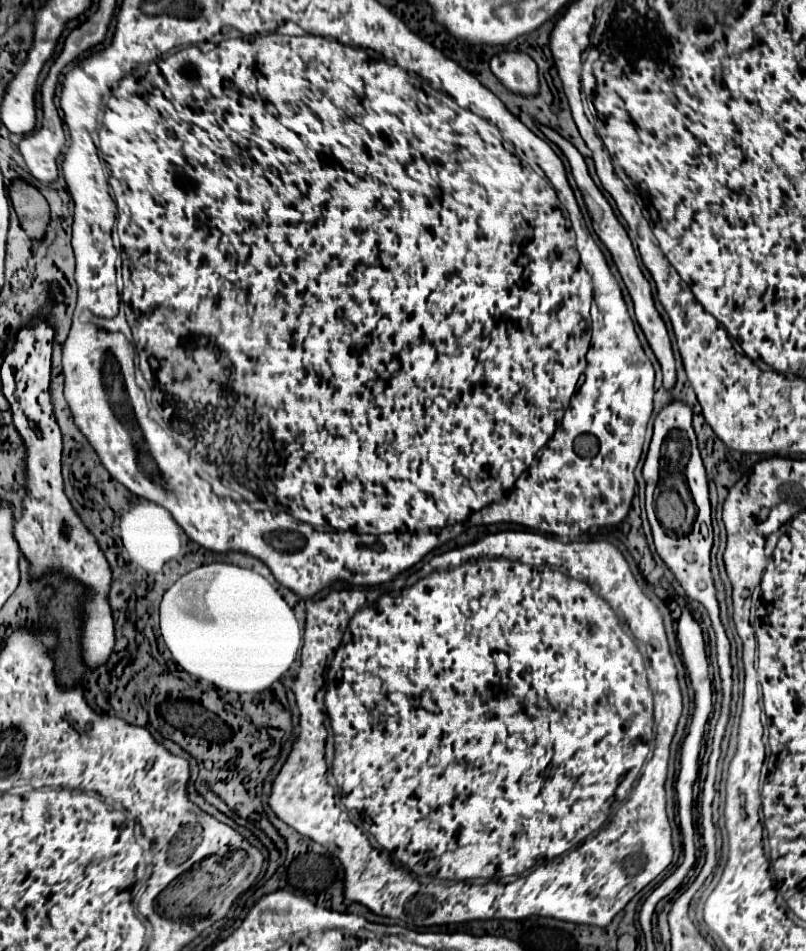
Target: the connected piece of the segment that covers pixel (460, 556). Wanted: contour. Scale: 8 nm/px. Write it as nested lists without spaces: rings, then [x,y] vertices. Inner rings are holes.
[[[528,531],[498,532],[486,535],[473,544],[454,548],[448,552],[434,556],[419,572],[417,572],[417,576],[418,575],[420,577],[429,575],[429,577],[425,577],[425,579],[421,579],[421,581],[415,583],[415,585],[419,585],[419,595],[413,595],[413,597],[407,595],[407,593],[411,593],[411,589],[415,589],[415,585],[409,587],[409,589],[399,591],[399,595],[395,595],[395,597],[391,597],[391,595],[379,597],[379,591],[377,591],[377,589],[341,589],[341,591],[333,589],[333,591],[329,591],[327,597],[324,597],[327,593],[321,593],[321,598],[323,599],[319,599],[319,601],[317,601],[317,599],[307,601],[305,647],[303,647],[303,651],[301,651],[301,671],[299,671],[297,681],[295,681],[295,685],[293,685],[293,691],[295,691],[295,697],[297,697],[297,703],[299,703],[299,711],[301,711],[299,739],[295,741],[293,751],[291,751],[287,763],[283,765],[283,769],[279,771],[279,775],[277,775],[275,781],[273,781],[273,791],[271,791],[271,795],[269,795],[269,805],[271,805],[271,809],[275,811],[275,815],[277,815],[279,819],[283,819],[283,821],[285,821],[287,825],[291,825],[295,831],[299,831],[301,835],[313,839],[315,843],[319,843],[319,845],[327,847],[331,853],[335,853],[335,855],[339,857],[339,861],[343,863],[343,867],[345,867],[345,897],[351,899],[351,901],[357,901],[357,903],[361,903],[361,905],[365,905],[365,907],[369,907],[369,909],[371,909],[373,913],[377,913],[377,915],[385,915],[385,917],[391,917],[391,919],[401,919],[401,921],[405,921],[405,903],[407,903],[407,923],[409,923],[409,925],[415,925],[415,927],[465,923],[465,921],[475,921],[475,919],[525,919],[525,917],[531,917],[531,915],[553,917],[553,919],[571,921],[571,923],[583,923],[583,925],[599,925],[599,927],[609,925],[609,921],[611,921],[611,919],[613,919],[613,917],[615,917],[615,915],[617,915],[617,913],[619,913],[619,911],[621,911],[621,909],[623,909],[623,907],[645,887],[645,885],[649,885],[649,883],[671,863],[671,857],[673,857],[671,827],[669,827],[667,813],[665,813],[665,789],[663,789],[663,785],[665,785],[665,777],[667,777],[670,745],[673,739],[673,733],[675,733],[675,723],[677,723],[677,719],[681,716],[681,706],[686,706],[686,704],[683,704],[683,694],[678,681],[678,676],[681,674],[679,672],[680,666],[684,665],[679,654],[677,632],[671,627],[671,615],[669,615],[669,613],[663,615],[663,613],[659,611],[657,605],[649,603],[649,599],[643,595],[643,591],[639,589],[637,581],[633,579],[633,575],[631,575],[631,571],[629,571],[629,567],[627,567],[625,557],[621,555],[621,551],[619,551],[617,547],[613,547],[611,543],[607,543],[607,541],[578,540],[564,543],[562,541],[557,541],[557,539],[551,539],[551,537],[545,537],[545,535],[539,535],[539,533]],[[611,609],[615,611],[620,619],[624,620],[623,623],[629,626],[631,633],[633,633],[633,637],[631,637],[631,635],[625,631],[625,627],[617,621],[617,617],[615,617],[615,613],[611,613]],[[323,687],[325,687],[325,705],[327,705],[327,713],[329,713],[329,721],[331,721],[331,727],[333,727],[334,733],[334,758],[331,770],[329,769],[328,772],[327,761],[325,761],[325,741],[327,741],[325,721],[327,721],[327,713],[325,713],[323,709],[321,709],[321,711],[315,711],[315,707],[313,707],[313,703],[315,703],[315,693],[321,691]],[[653,709],[657,729],[655,750],[649,763],[647,763],[645,773],[641,775],[641,767],[643,767],[643,763],[645,763],[645,759],[647,759],[647,755],[649,755],[649,751],[651,751],[651,743],[653,743]],[[621,801],[625,801],[625,803],[623,803],[623,805],[619,807],[619,811],[615,811],[615,815],[609,819],[609,815],[613,813],[615,805],[621,803]],[[627,825],[633,825],[633,831],[637,831],[633,839],[625,839],[625,837],[623,837]],[[370,833],[375,837],[375,841],[377,841],[383,849],[389,849],[391,857],[397,859],[405,869],[411,869],[411,871],[415,871],[417,875],[435,875],[435,877],[441,877],[441,879],[453,879],[453,881],[457,881],[457,883],[451,883],[451,885],[421,883],[417,877],[413,877],[413,875],[407,873],[405,869],[397,867],[397,865],[393,863],[393,859],[385,855],[385,851],[373,847],[373,845],[369,843],[369,838],[371,837],[369,836]],[[503,875],[521,875],[521,877],[517,877],[515,881],[511,881],[511,883],[507,883],[507,885],[495,883],[495,881],[487,881],[487,883],[483,883],[483,885],[467,883],[467,879],[493,879],[493,877],[503,877]]]

